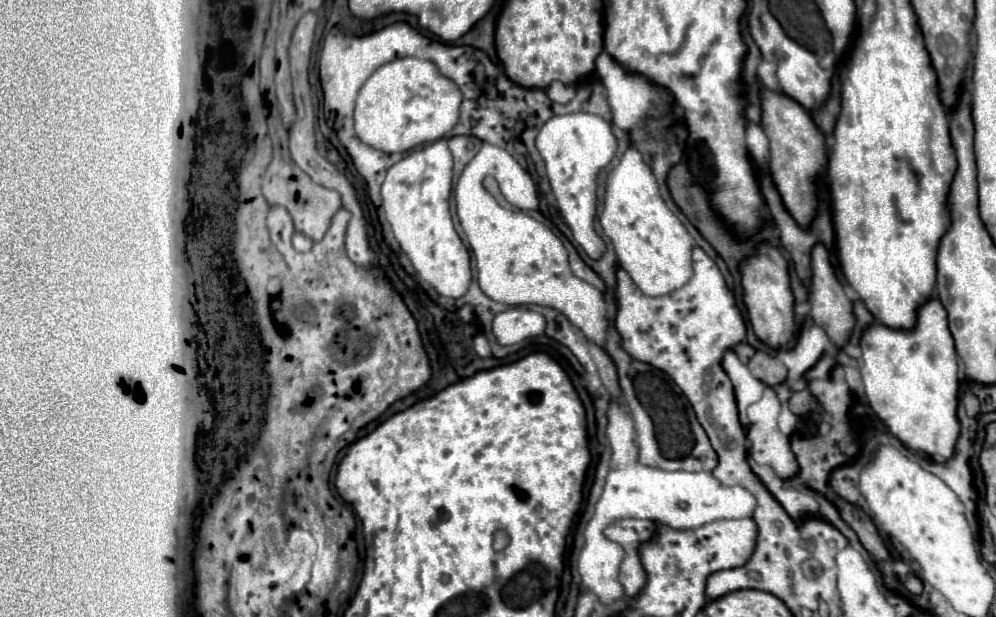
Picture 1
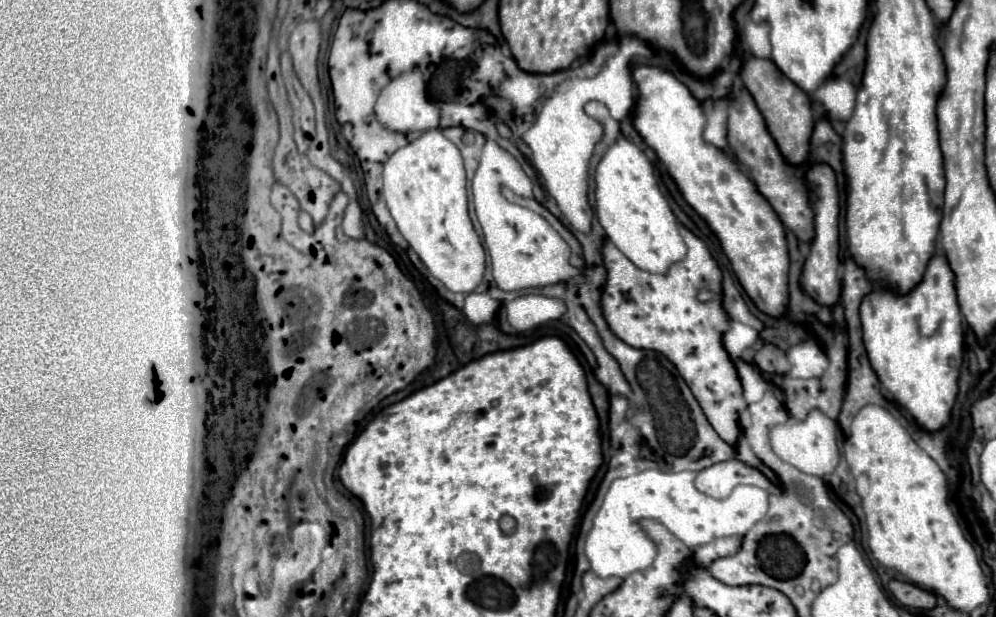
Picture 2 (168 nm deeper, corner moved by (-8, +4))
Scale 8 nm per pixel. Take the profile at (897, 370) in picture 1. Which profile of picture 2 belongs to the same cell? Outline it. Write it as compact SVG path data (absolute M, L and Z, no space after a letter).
M933 255L921 283L917 283L907 295L897 295L893 289L873 289L863 297L859 307L863 343L877 373L881 385L893 395L893 399L909 411L915 423L927 431L937 431L949 423L951 407L957 397L957 377L963 361L963 323L955 295L955 275L947 267L945 255Z

